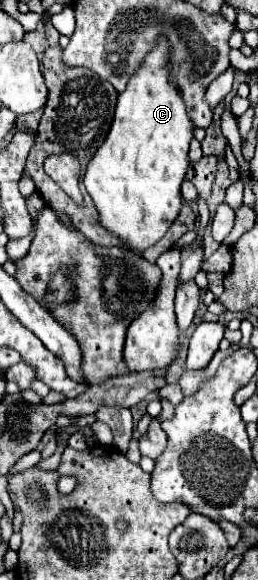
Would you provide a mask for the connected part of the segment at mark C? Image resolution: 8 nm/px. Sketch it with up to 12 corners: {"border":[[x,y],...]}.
{"border":[[159,38],[83,178],[125,250],[183,206],[193,128]]}

